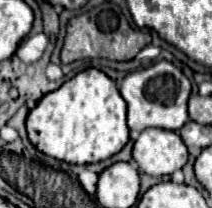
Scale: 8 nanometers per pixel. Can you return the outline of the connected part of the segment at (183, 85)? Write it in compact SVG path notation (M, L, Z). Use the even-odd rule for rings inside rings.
M161 59L147 69L139 69L127 73L119 85L121 97L127 101L127 125L135 131L143 131L147 127L161 127L177 131L187 121L187 99L191 93L191 81L177 69L173 63Z

